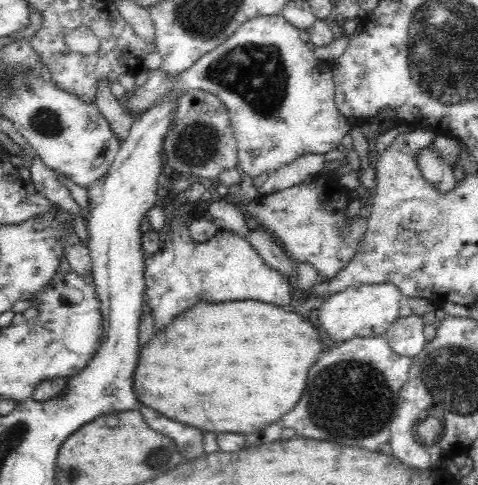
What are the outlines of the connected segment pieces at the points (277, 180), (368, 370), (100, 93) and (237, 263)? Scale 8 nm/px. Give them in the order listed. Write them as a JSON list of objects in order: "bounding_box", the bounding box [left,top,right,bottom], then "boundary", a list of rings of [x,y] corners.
[{"bounding_box":[258,154,326,195],"boundary":[[[324,154],[303,155],[276,172],[269,173],[268,179],[259,186],[258,192],[260,195],[267,195],[296,186],[326,166]]]},{"bounding_box":[280,335,411,451],"boundary":[[[384,335],[342,342],[322,353],[322,358],[310,368],[300,404],[280,420],[281,425],[294,428],[300,437],[376,451],[391,437],[389,427],[410,366],[411,358],[396,354]]]},{"bounding_box":[95,78,134,143],"boundary":[[[102,78],[97,87],[95,106],[114,131],[120,143],[124,142],[131,133],[134,116],[128,114],[124,104],[111,94],[110,82]]]},{"bounding_box":[144,202,292,330],"boundary":[[[174,202],[171,230],[162,237],[162,246],[155,255],[144,261],[145,302],[154,319],[154,330],[162,330],[172,320],[200,302],[228,302],[258,300],[276,306],[292,302],[292,285],[287,276],[268,266],[250,241],[230,230],[220,230],[217,239],[200,246],[189,236],[189,228],[182,222],[180,208],[186,202]]]}]

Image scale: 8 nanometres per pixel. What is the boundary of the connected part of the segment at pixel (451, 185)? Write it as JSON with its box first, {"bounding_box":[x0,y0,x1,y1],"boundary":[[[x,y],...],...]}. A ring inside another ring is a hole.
{"bounding_box":[416,146,457,193],"boundary":[[[429,146],[420,150],[420,154],[416,154],[416,159],[422,176],[440,193],[447,193],[455,188],[457,180],[452,167],[436,153],[434,148]]]}

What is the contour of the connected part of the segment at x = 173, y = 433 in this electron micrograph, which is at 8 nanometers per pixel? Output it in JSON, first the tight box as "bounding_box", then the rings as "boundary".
{"bounding_box":[136,402,203,458],"boundary":[[[138,402],[136,409],[141,412],[145,418],[146,424],[152,430],[170,437],[176,443],[176,449],[182,455],[182,458],[200,457],[203,450],[202,433],[203,431],[195,426],[185,425],[184,423],[170,420],[156,410],[140,404]]]}

